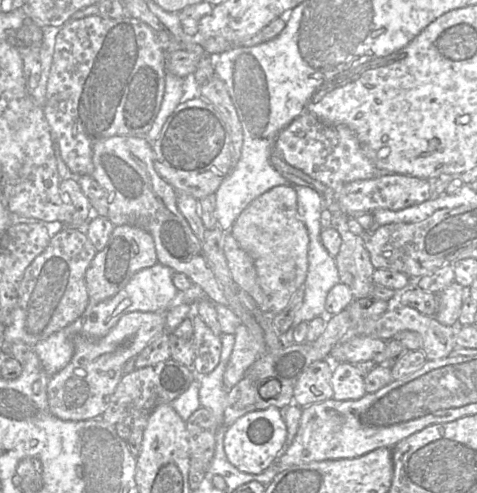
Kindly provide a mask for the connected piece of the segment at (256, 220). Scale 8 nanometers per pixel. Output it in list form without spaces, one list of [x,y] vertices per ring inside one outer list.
[[[275,186],[255,198],[237,217],[230,233],[253,259],[259,284],[271,302],[272,312],[281,312],[291,296],[303,287],[308,271],[309,234],[298,213],[295,189]]]

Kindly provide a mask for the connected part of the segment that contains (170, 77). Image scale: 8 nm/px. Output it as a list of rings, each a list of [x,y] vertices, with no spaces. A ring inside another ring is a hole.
[[[168,71],[165,74],[165,90],[160,110],[145,135],[145,139],[151,144],[157,139],[165,121],[172,114],[178,104],[187,96],[188,79],[180,78]]]

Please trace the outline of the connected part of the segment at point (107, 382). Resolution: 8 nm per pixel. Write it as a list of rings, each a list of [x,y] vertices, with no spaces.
[[[134,311],[123,315],[104,337],[77,335],[70,362],[49,379],[47,397],[50,412],[65,421],[86,420],[102,415],[124,374],[126,362],[165,332],[165,324],[164,312]]]

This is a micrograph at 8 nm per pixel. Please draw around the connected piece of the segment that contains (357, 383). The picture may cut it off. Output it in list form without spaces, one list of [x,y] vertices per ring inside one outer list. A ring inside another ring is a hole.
[[[351,363],[334,364],[331,385],[335,400],[358,400],[366,394],[364,377]]]

